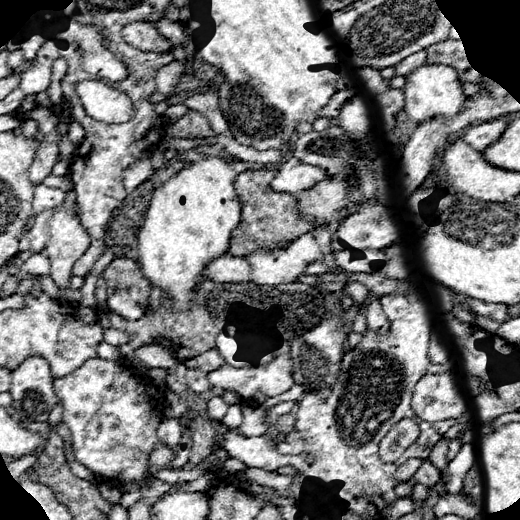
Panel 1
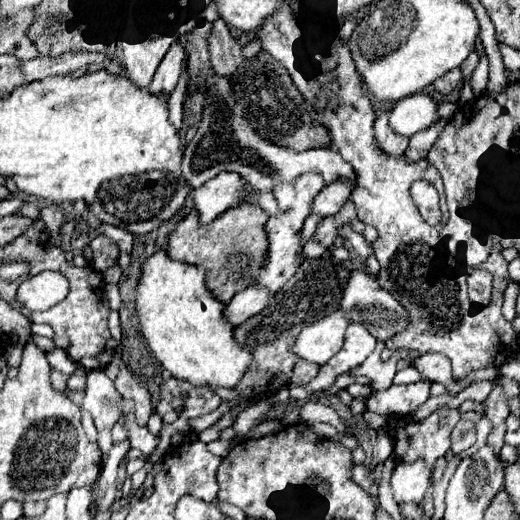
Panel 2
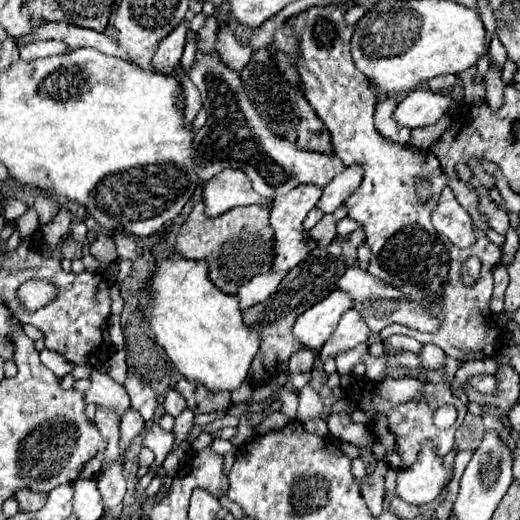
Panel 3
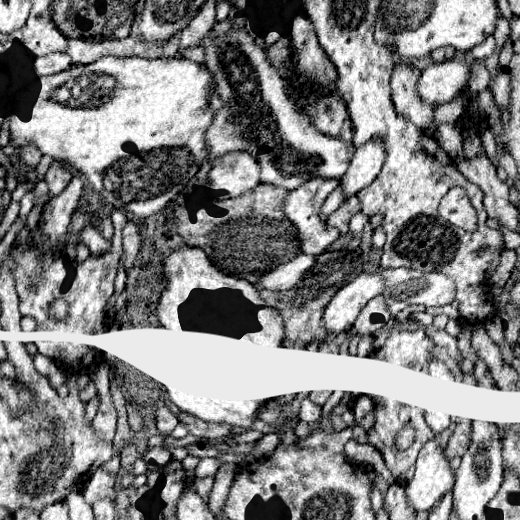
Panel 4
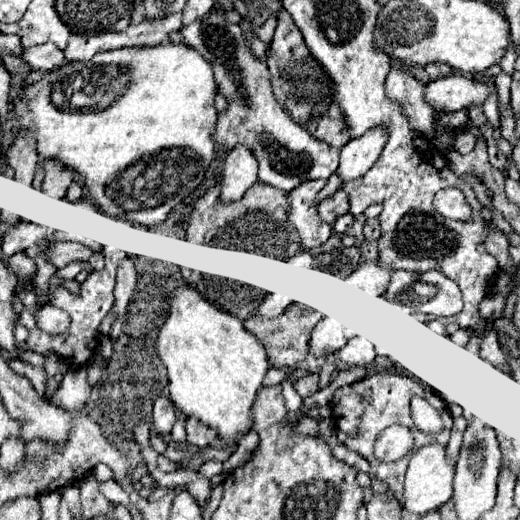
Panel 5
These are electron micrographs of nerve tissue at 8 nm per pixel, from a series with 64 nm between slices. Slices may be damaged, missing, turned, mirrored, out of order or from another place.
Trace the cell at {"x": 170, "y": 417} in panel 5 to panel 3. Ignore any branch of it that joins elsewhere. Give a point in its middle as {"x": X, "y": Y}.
{"x": 175, "y": 404}

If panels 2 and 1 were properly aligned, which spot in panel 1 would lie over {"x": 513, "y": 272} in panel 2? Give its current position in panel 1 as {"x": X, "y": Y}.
{"x": 434, "y": 450}

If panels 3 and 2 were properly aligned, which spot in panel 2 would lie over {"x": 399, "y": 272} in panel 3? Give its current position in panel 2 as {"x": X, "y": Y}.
{"x": 407, "y": 283}

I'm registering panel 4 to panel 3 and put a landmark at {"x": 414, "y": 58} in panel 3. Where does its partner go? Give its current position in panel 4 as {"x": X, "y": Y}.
{"x": 423, "y": 32}

